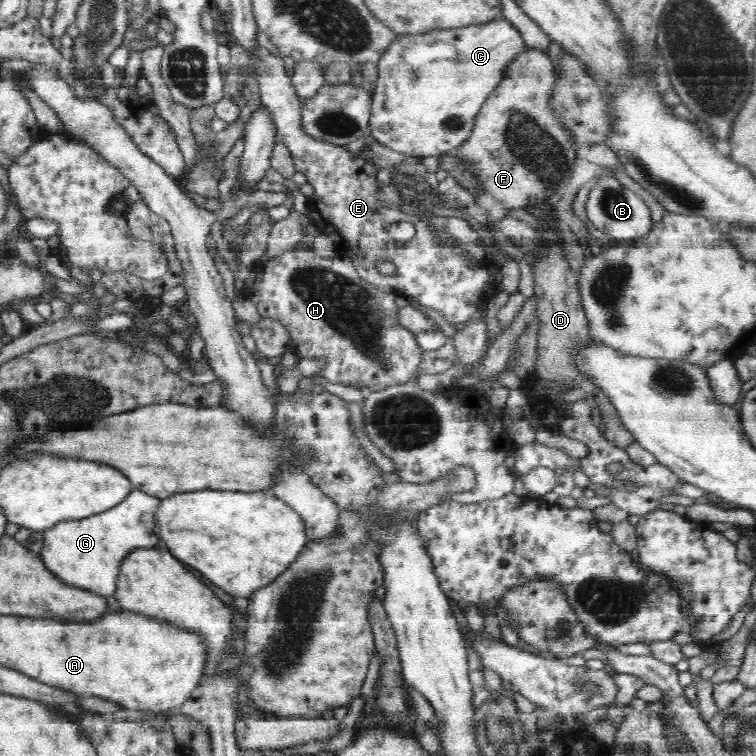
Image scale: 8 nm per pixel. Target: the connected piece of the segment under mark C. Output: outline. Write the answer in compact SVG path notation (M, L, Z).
M504 18L486 24L464 25L462 28L431 29L425 33L396 34L377 61L378 79L372 91L371 136L389 149L418 158L440 156L459 148L472 133L477 113L506 78L506 68L527 44L522 33Z

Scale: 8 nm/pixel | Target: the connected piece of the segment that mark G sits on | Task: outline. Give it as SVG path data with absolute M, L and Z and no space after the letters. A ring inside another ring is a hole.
M132 489L126 498L115 507L82 520L63 520L52 528L43 530L43 547L40 551L44 566L66 585L80 588L102 597L114 597L117 588L117 576L124 557L137 548L157 548L158 537L157 508L161 499L149 495L140 489Z

